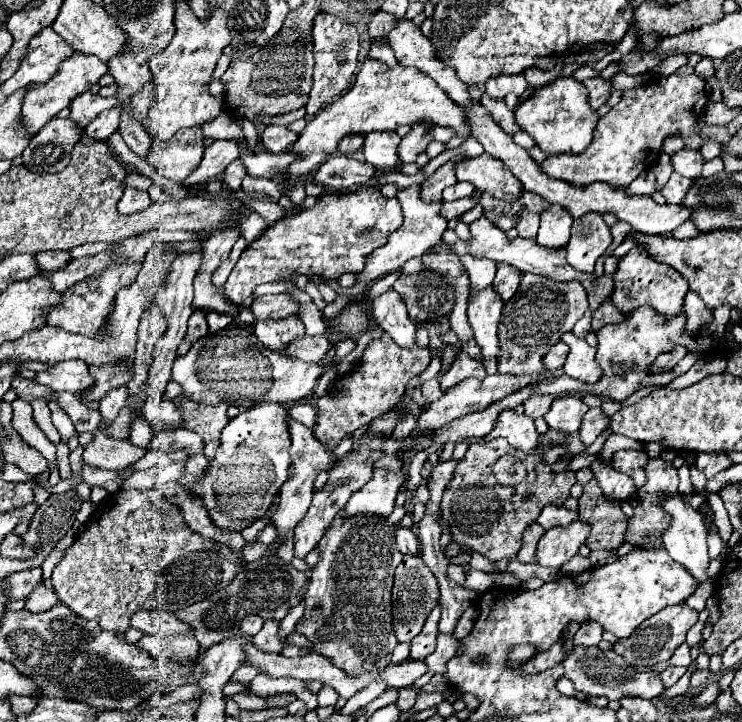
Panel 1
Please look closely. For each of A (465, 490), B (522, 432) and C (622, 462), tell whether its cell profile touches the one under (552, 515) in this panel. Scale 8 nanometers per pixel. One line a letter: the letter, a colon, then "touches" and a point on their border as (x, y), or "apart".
A: touches (545, 507)
B: apart
C: apart

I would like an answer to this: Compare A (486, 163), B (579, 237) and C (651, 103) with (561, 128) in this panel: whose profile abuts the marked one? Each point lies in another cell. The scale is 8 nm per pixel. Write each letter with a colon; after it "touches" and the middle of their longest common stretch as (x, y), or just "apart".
A: apart
B: apart
C: touches (586, 146)

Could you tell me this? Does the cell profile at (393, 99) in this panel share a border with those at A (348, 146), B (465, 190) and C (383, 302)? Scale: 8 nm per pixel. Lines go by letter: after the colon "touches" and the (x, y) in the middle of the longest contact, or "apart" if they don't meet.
A: touches (347, 135)
B: apart
C: apart

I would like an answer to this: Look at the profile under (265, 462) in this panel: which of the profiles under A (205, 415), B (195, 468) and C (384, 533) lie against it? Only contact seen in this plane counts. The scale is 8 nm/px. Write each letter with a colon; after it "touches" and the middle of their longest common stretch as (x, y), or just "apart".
A: touches (218, 438)
B: touches (203, 474)
C: apart

